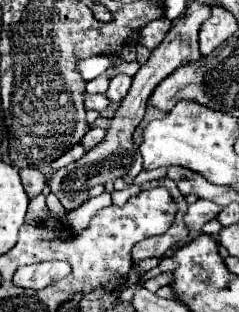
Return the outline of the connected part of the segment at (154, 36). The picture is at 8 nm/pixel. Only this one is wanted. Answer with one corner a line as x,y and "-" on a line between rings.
166,16
148,22
148,26
144,26
144,28
140,30
140,44
144,44
148,50
154,50
154,48
162,42
162,38
166,36
166,32
170,30
168,22
170,22
170,20
168,20

